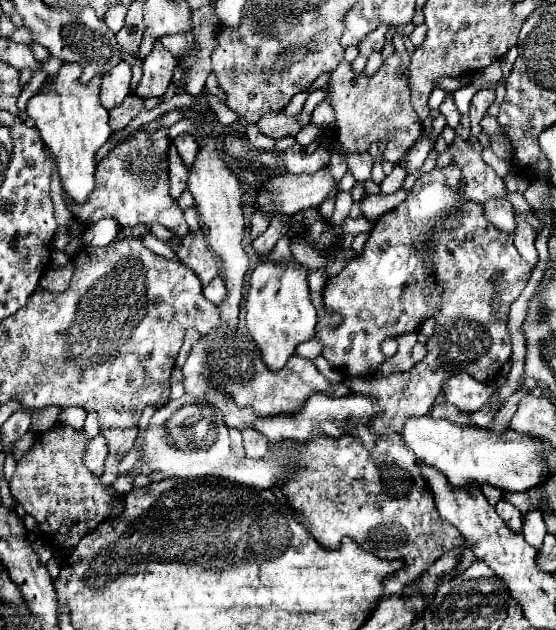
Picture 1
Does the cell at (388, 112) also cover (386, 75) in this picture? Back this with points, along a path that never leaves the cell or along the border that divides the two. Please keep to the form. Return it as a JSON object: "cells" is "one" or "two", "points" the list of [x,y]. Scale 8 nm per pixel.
{"cells":"one","points":[[389,94]]}

